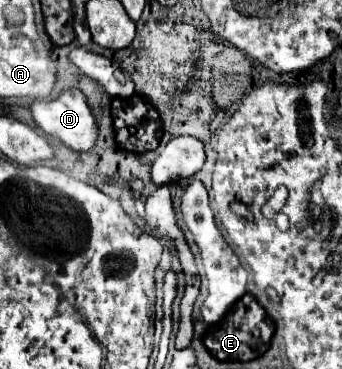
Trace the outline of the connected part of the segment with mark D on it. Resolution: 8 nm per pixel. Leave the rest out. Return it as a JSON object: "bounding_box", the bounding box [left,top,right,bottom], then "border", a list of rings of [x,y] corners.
{"bounding_box":[29,89,97,151],"border":[[[67,89],[67,91],[63,91],[55,99],[39,99],[39,101],[33,101],[33,105],[29,109],[33,113],[35,125],[43,133],[57,137],[61,143],[65,143],[73,151],[89,151],[95,145],[97,125],[95,125],[95,119],[91,115],[89,105],[87,105],[87,99],[85,99],[85,95],[79,89]]]}

